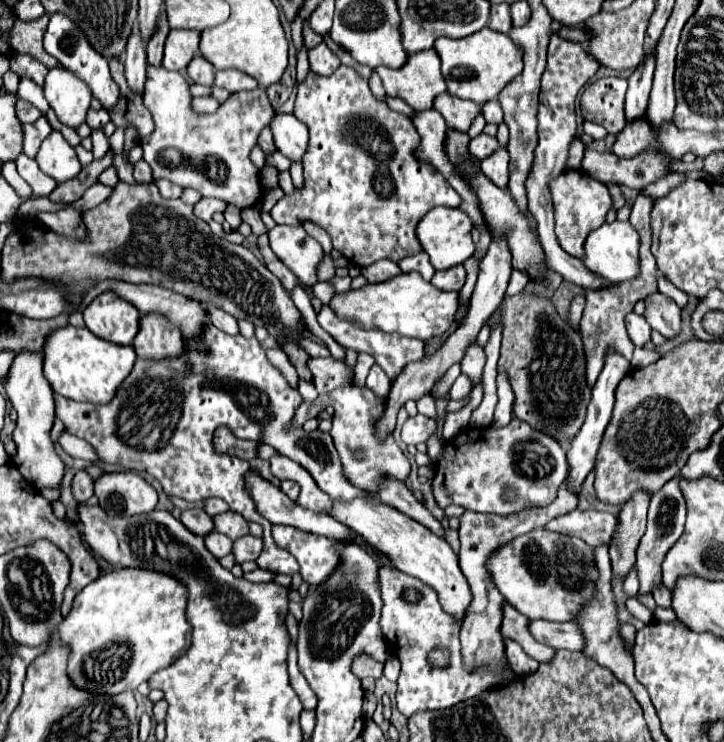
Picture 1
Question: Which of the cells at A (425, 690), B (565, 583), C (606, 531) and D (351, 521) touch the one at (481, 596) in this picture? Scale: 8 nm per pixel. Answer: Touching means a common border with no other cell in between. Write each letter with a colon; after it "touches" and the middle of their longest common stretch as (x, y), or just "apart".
A: touches (474, 669)
B: touches (494, 551)
C: touches (559, 516)
D: touches (468, 586)

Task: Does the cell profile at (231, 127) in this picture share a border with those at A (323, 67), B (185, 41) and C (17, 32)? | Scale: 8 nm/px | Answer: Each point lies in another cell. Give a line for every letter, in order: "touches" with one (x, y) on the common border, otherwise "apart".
A: apart
B: touches (171, 70)
C: apart

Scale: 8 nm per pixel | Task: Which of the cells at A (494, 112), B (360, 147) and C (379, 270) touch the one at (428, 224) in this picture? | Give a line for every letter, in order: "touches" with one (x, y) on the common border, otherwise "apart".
A: apart
B: touches (424, 215)
C: apart

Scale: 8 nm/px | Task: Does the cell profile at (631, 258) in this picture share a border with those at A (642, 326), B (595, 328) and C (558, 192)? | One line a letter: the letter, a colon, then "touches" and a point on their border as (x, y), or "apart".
A: apart
B: touches (639, 255)
C: touches (587, 236)

